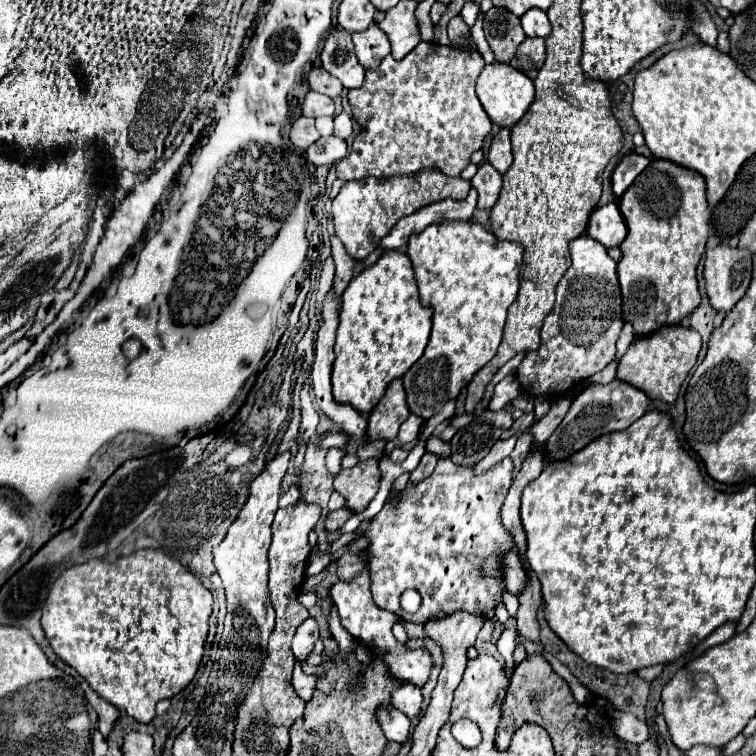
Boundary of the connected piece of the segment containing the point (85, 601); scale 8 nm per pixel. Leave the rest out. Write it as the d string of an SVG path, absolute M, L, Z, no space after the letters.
M140 549L130 553L128 557L120 557L116 561L106 561L106 559L88 559L82 565L72 565L68 567L50 587L48 599L42 607L42 629L50 639L50 647L54 649L54 653L66 661L70 667L74 667L88 683L90 687L108 703L116 705L120 711L128 713L130 717L134 717L138 723L150 723L156 715L156 703L162 699L172 699L174 695L178 695L196 675L198 665L202 661L204 655L204 641L208 635L208 619L212 613L212 595L210 591L176 559L168 557L166 553L158 551L158 549Z

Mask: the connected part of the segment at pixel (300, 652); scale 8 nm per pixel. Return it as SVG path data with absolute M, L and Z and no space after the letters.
M308 617L296 631L294 635L294 641L292 641L292 651L294 651L294 657L298 661L306 659L308 653L312 651L316 639L320 637L320 631L318 631L318 623L314 617Z

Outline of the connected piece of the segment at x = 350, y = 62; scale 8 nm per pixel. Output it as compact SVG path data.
M334 29L322 49L322 67L342 81L344 89L356 89L364 83L364 67L356 59L350 33Z

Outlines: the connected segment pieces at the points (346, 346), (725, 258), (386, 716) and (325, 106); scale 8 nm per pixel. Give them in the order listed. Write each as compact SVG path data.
M386 251L372 267L358 273L342 295L340 325L336 331L336 361L332 391L336 401L350 403L368 415L390 381L402 377L424 353L432 327L432 309L422 305L406 253Z
M724 243L704 253L704 281L710 305L728 313L744 297L752 279L752 253Z
M392 705L380 707L380 725L386 733L387 740L408 743L410 739L410 719Z
M308 91L304 103L302 103L302 115L304 117L322 117L322 115L334 115L334 101L326 95L320 95L316 91Z

